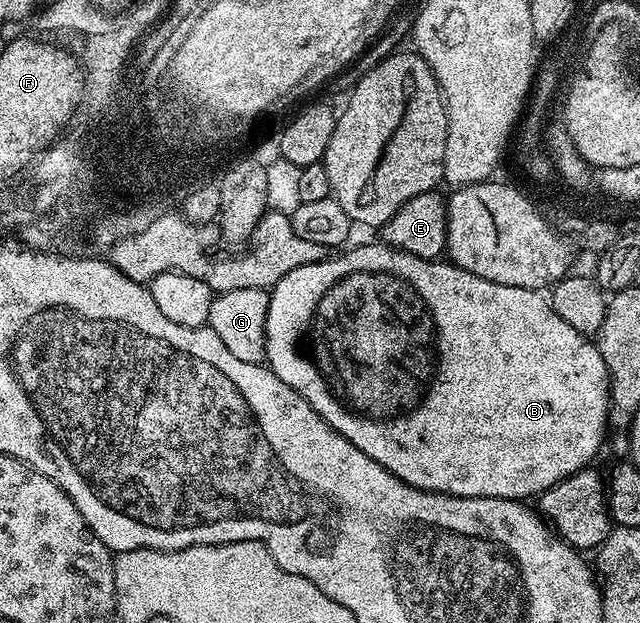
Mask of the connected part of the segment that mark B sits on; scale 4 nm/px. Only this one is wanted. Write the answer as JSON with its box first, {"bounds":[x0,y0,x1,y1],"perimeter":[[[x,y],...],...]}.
{"bounds":[265,240,611,500],"perimeter":[[[379,240],[369,243],[368,246],[359,246],[356,250],[346,250],[339,252],[344,252],[344,254],[339,254],[336,258],[335,255],[329,256],[317,264],[305,264],[305,268],[293,268],[293,272],[289,272],[289,276],[285,276],[277,285],[271,287],[269,291],[271,299],[267,305],[267,323],[265,324],[265,332],[267,333],[267,356],[265,362],[278,378],[285,380],[285,384],[289,384],[289,388],[296,390],[334,430],[341,436],[345,436],[345,440],[349,440],[349,444],[361,448],[361,452],[365,452],[365,456],[369,456],[377,464],[381,464],[381,468],[385,468],[390,474],[397,476],[401,481],[413,488],[428,490],[434,494],[452,494],[458,498],[531,500],[540,494],[544,494],[549,488],[553,488],[553,484],[573,476],[578,470],[588,469],[594,463],[591,461],[594,460],[595,453],[602,446],[605,446],[605,439],[609,434],[607,408],[611,405],[611,377],[607,375],[605,360],[601,356],[598,345],[588,335],[579,334],[577,328],[565,324],[565,320],[561,320],[561,316],[557,316],[557,312],[553,312],[550,301],[540,291],[530,290],[529,288],[513,288],[505,284],[493,284],[489,280],[481,280],[477,276],[465,272],[459,266],[452,265],[449,260],[418,258],[409,252],[388,246]]]}

